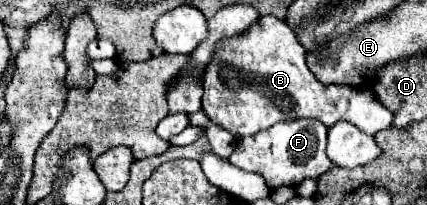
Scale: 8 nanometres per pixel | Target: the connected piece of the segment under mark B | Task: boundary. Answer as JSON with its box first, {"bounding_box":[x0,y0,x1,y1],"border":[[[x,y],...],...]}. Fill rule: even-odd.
{"bounding_box":[202,17,392,137],"border":[[[260,17],[244,35],[224,39],[202,77],[202,109],[210,121],[234,137],[254,135],[284,119],[310,117],[326,127],[346,119],[364,133],[378,133],[392,125],[392,115],[376,101],[368,87],[336,87],[320,83],[306,67],[306,51],[286,21]]]}

